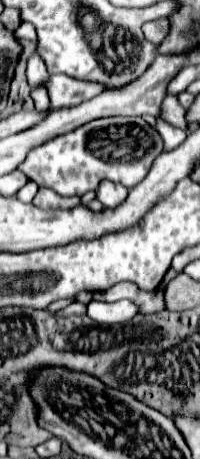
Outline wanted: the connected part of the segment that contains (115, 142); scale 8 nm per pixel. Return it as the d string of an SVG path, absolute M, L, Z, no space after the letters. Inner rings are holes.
M116 116L92 120L68 134L48 140L46 144L34 148L18 168L32 182L42 188L50 188L60 196L82 196L88 190L96 190L102 180L134 188L146 178L152 162L162 150L164 142L160 134L144 118Z

